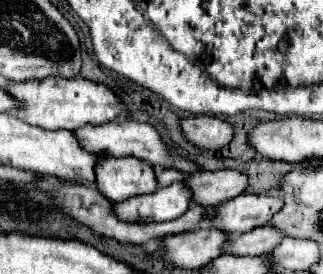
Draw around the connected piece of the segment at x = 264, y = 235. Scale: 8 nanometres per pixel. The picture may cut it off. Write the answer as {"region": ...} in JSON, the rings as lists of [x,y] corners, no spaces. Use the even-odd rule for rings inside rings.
{"region":[[[267,224],[263,228],[253,228],[251,232],[233,236],[225,246],[225,252],[235,256],[263,256],[265,252],[271,254],[281,244],[281,240],[283,232]]]}

